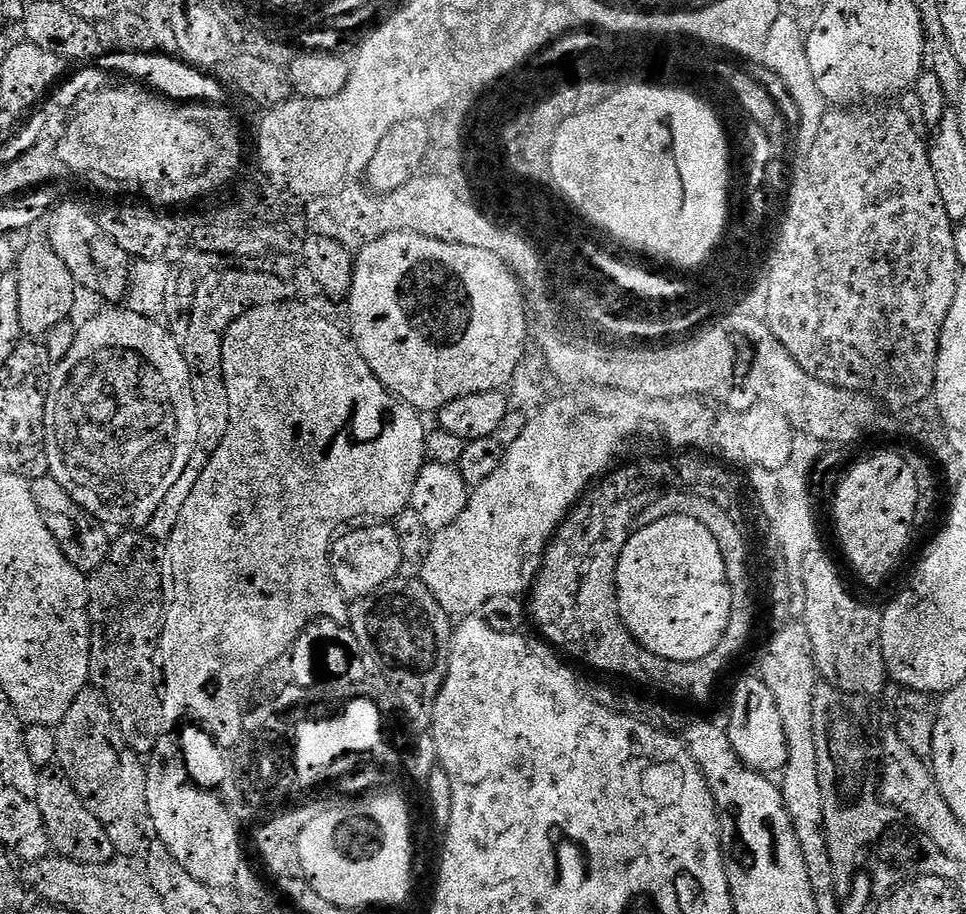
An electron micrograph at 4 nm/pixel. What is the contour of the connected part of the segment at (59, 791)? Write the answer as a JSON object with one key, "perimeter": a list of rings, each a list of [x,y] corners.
{"perimeter":[[[58,766],[41,768],[36,773],[36,789],[38,790],[38,814],[42,814],[42,822],[46,826],[46,834],[51,851],[65,860],[73,860],[79,864],[98,866],[113,863],[117,855],[114,842],[106,838],[106,830],[90,810],[78,798],[70,778]]]}

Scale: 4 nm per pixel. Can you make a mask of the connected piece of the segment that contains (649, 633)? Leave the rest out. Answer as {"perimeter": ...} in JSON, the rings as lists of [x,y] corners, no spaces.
{"perimeter":[[[663,516],[645,529],[638,529],[628,539],[618,558],[616,597],[628,633],[650,654],[674,662],[706,658],[706,654],[722,642],[722,634],[726,634],[732,613],[732,591],[720,544],[702,522],[689,516]]]}

